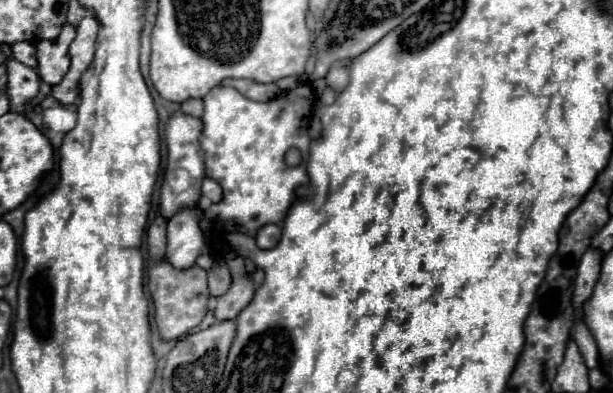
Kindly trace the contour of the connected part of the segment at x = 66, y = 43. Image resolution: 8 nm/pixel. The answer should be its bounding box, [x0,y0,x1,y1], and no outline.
[36,24,76,86]

